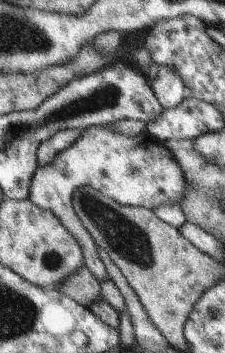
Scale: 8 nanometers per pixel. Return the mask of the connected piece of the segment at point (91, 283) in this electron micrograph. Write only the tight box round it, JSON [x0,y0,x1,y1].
[56,265,103,307]

